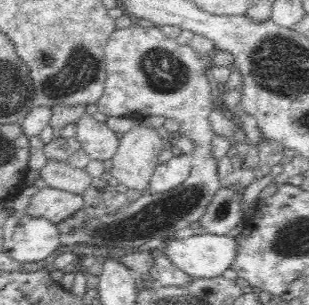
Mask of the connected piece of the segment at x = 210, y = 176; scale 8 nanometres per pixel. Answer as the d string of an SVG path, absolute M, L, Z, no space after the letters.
M134 24L128 28L115 30L104 49L107 80L103 91L103 97L96 103L98 117L125 117L146 119L152 116L173 119L179 123L179 136L191 140L193 150L190 152L192 169L189 176L173 190L162 193L137 196L129 205L120 208L115 214L105 215L98 219L87 218L84 227L70 232L68 235L60 235L63 249L80 249L86 245L101 247L113 247L137 249L151 238L163 238L165 241L175 239L175 232L189 227L189 224L197 222L205 214L207 207L215 193L223 187L218 175L218 159L212 153L213 129L209 121L211 112L216 108L216 100L211 94L211 83L205 71L208 69L203 59L193 51L189 45L180 45L176 40L167 37L161 28L151 26L142 28Z

